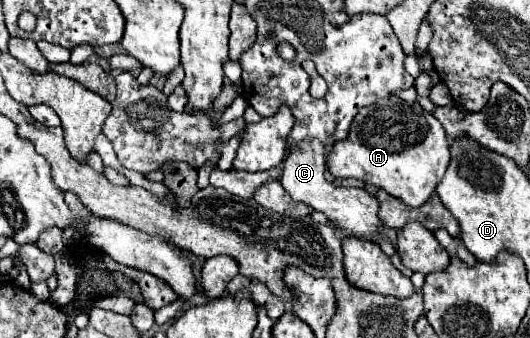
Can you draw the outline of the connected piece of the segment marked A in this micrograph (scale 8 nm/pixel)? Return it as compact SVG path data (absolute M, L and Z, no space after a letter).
M397 96L361 108L349 128L349 136L335 142L327 154L327 170L335 178L359 178L369 186L383 188L409 206L427 202L441 182L447 164L449 140L441 122L417 102L405 102Z

